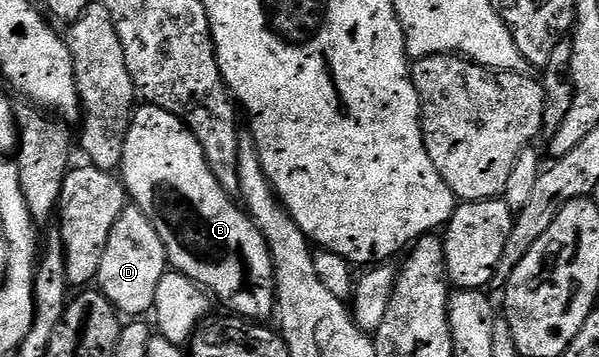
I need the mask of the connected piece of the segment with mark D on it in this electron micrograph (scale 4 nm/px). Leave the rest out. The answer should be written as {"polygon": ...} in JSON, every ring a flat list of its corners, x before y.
{"polygon":[[126,204,119,219,115,219,115,227,111,227,111,239,107,239,107,251,103,251,103,263,99,263,96,288,117,308,118,313,137,319,152,310,155,290,166,271,167,258,159,231,155,231,151,219,147,219,137,205]]}

